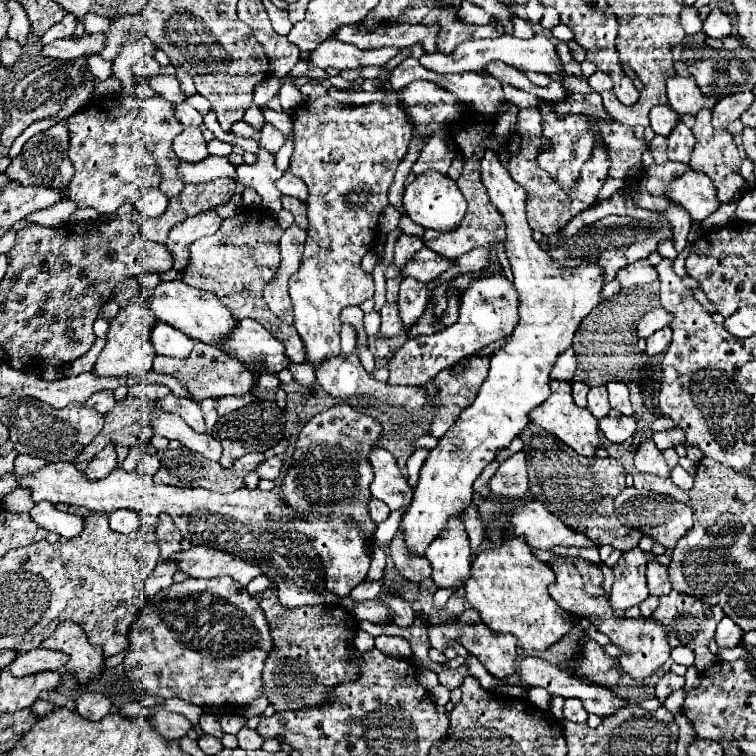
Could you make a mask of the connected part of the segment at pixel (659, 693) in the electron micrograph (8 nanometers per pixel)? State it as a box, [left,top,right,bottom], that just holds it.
[656,671,684,703]

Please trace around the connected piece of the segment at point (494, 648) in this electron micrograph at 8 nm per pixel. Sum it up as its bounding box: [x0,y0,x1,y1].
[428,609,518,677]

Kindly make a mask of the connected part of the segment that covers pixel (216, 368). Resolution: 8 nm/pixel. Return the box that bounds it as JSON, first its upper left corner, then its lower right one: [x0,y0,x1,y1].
[154,343,254,403]

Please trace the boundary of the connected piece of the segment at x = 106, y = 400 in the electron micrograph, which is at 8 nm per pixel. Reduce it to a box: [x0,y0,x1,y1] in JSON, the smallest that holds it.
[84,391,114,413]

